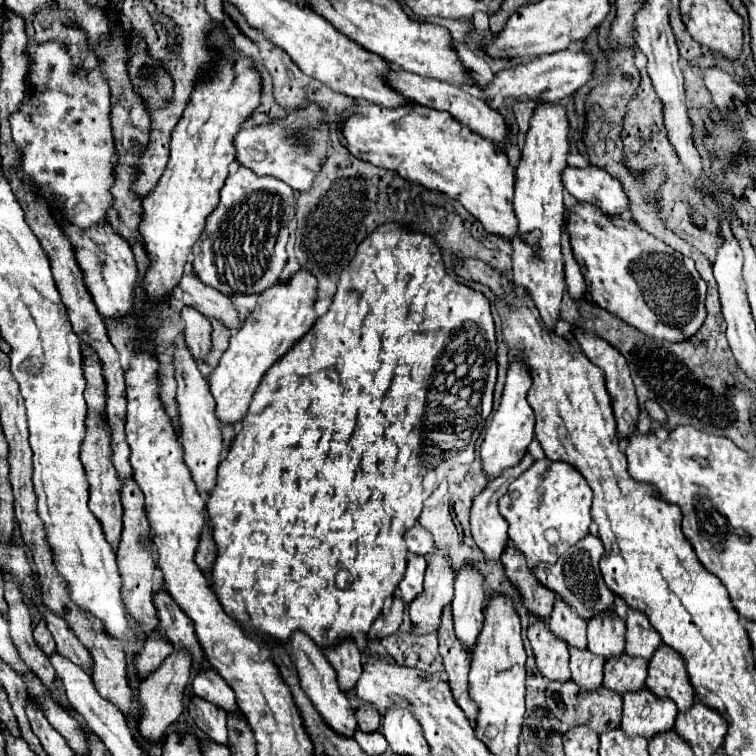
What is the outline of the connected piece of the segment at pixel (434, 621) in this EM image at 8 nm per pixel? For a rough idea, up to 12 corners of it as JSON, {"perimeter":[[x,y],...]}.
{"perimeter":[[435,553],[423,593],[409,603],[413,633],[441,625],[453,599],[451,561]]}

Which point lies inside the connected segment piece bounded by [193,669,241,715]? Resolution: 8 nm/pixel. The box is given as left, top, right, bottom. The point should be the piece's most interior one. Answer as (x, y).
(209, 685)

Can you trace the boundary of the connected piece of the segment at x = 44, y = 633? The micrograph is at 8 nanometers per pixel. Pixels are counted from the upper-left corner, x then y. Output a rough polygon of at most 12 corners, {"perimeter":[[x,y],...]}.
{"perimeter":[[45,621],[35,625],[35,643],[45,655],[55,653],[53,637],[45,627]]}

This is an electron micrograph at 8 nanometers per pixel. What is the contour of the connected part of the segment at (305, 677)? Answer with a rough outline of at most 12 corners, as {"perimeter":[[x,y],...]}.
{"perimeter":[[305,633],[289,645],[301,687],[329,729],[357,721],[335,669]]}

